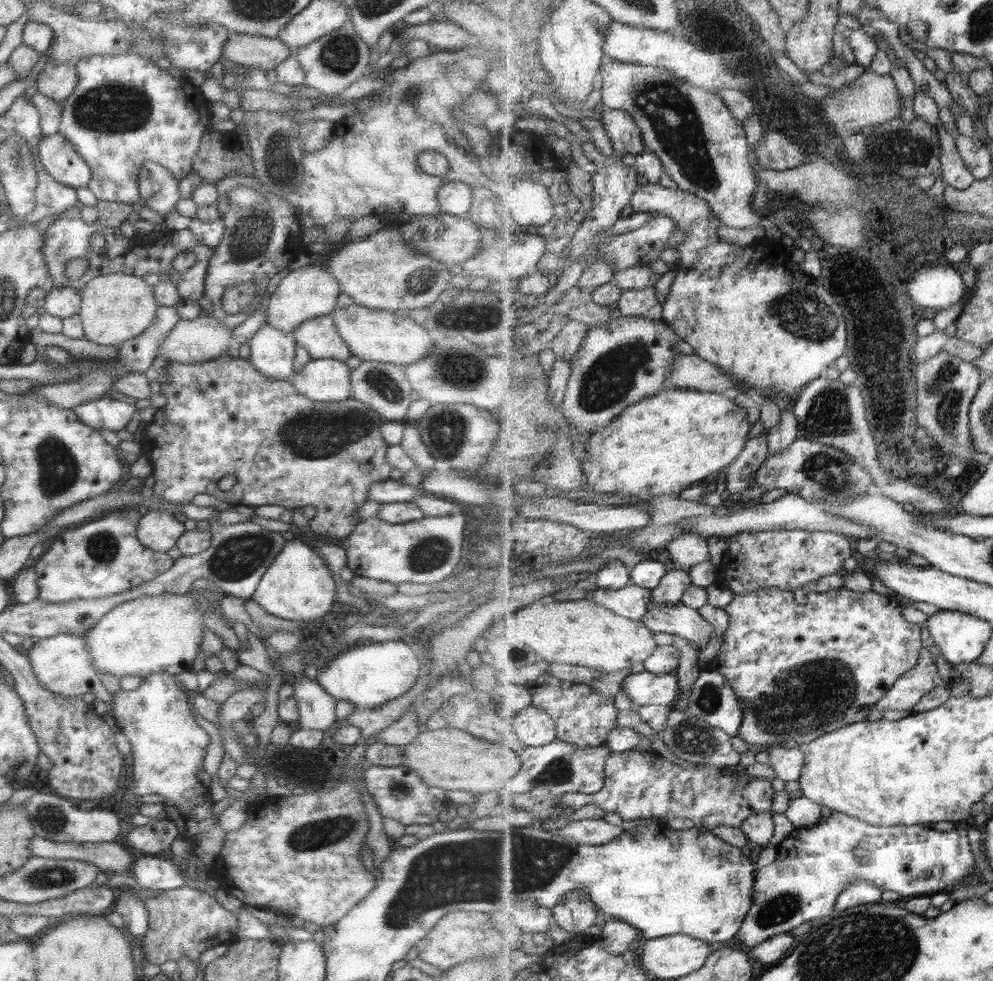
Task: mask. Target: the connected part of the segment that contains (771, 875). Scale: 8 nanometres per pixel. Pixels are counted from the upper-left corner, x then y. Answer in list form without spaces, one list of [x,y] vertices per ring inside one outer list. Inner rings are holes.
[[[837,811],[824,817],[817,826],[795,828],[776,846],[776,850],[775,861],[757,869],[754,905],[742,924],[742,930],[732,940],[733,944],[747,950],[762,945],[776,934],[790,932],[805,922],[830,916],[836,912],[836,902],[842,892],[855,881],[869,881],[883,890],[897,892],[900,896],[925,897],[947,891],[975,868],[975,856],[971,852],[967,830],[963,828],[953,828],[946,832],[937,831],[931,825],[873,826]]]

